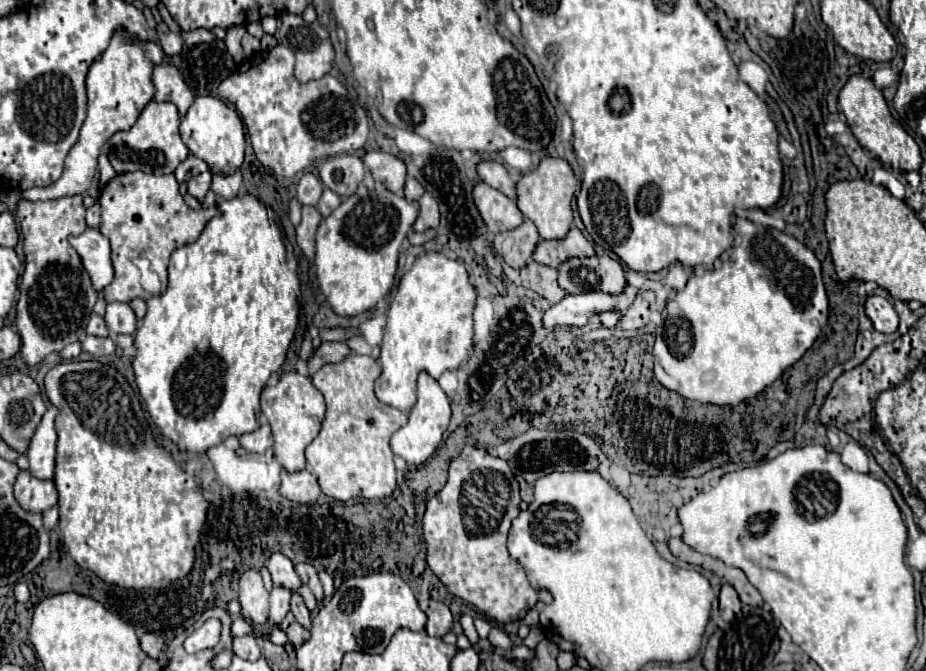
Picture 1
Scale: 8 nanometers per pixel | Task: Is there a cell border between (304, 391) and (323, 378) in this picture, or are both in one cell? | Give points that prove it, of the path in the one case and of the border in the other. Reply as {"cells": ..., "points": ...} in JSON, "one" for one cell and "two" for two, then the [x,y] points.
{"cells":"two","points":[[307,468],[306,447],[318,436],[326,414],[324,396],[312,383],[311,376]]}

